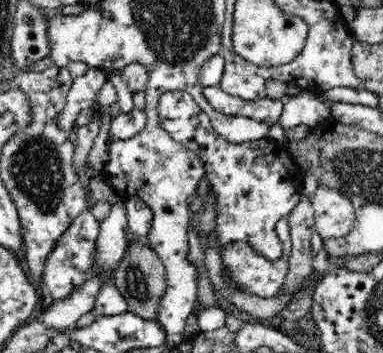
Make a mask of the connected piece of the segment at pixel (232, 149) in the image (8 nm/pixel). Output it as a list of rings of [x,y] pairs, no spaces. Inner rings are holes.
[[[188,91],[162,92],[157,100],[157,111],[161,127],[206,163],[206,175],[218,197],[218,223],[213,233],[218,237],[220,247],[226,249],[232,242],[248,240],[260,247],[267,259],[278,259],[282,246],[275,227],[299,202],[304,177],[286,144],[268,137],[228,143],[227,139],[218,137],[207,114]]]

